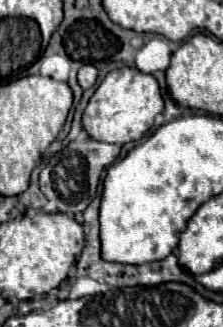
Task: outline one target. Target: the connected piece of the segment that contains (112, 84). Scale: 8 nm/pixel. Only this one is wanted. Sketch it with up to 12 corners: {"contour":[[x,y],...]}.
{"contour":[[113,70],[83,114],[93,140],[141,140],[163,112],[159,82]]}

